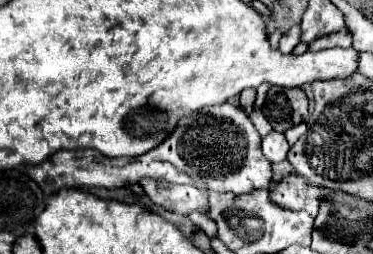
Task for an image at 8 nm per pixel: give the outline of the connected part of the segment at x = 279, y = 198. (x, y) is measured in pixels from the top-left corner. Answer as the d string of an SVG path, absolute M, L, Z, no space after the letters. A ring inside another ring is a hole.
M298 174L286 176L270 190L270 200L286 210L306 210L310 216L316 216L322 192L318 186L308 184Z

